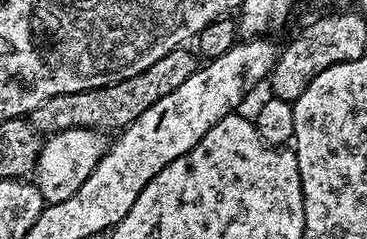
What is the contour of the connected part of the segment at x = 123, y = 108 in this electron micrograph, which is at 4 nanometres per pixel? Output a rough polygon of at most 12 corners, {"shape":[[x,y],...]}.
{"shape":[[188,48],[113,86],[34,108],[44,136],[119,131],[198,69]]}

